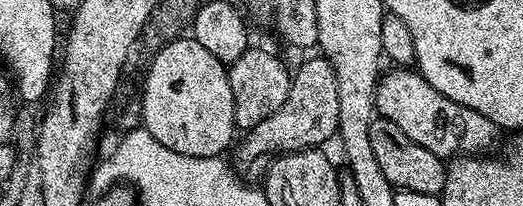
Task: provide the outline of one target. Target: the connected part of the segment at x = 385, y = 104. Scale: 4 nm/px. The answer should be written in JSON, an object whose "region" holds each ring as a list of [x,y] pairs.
{"region":[[[395,67],[390,71],[392,73],[384,72],[375,86],[375,111],[378,116],[389,119],[389,123],[397,123],[413,143],[421,143],[425,151],[433,151],[433,155],[444,159],[454,158],[458,153],[487,155],[494,150],[491,148],[498,143],[501,130],[485,119],[485,115],[453,103],[453,99],[441,95],[441,91],[417,71],[407,67]]]}

